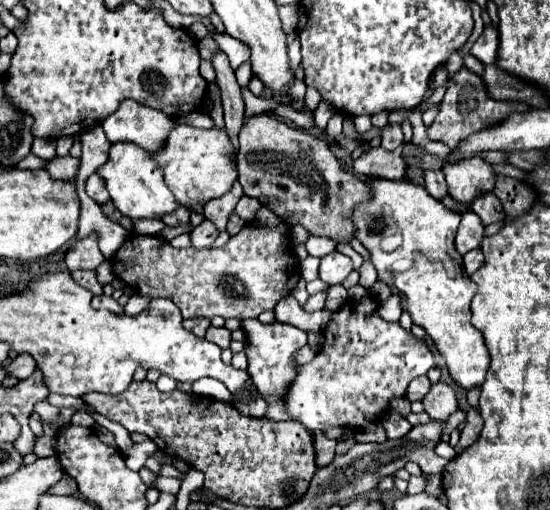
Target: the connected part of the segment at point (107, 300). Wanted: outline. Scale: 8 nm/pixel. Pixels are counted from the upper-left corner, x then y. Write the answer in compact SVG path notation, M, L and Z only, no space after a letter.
M105 295L93 297L91 305L93 305L95 309L109 309L109 311L113 311L113 313L123 313L123 307L121 307L113 297L105 297Z

